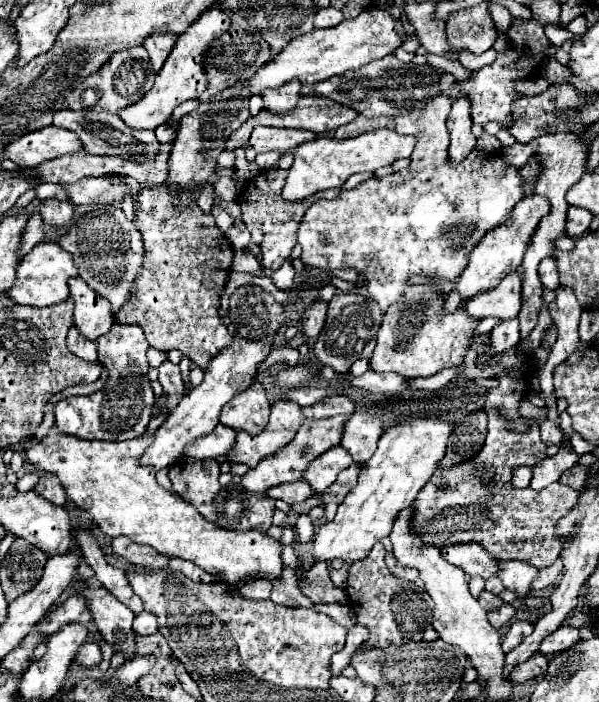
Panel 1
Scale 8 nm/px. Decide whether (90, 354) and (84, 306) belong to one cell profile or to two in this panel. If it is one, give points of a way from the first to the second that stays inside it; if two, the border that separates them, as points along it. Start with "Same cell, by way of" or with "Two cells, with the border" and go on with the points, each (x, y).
Two cells, with the border (74, 325), (77, 327), (77, 330), (79, 330), (79, 332), (82, 334), (82, 337), (88, 338), (90, 341), (96, 341)

